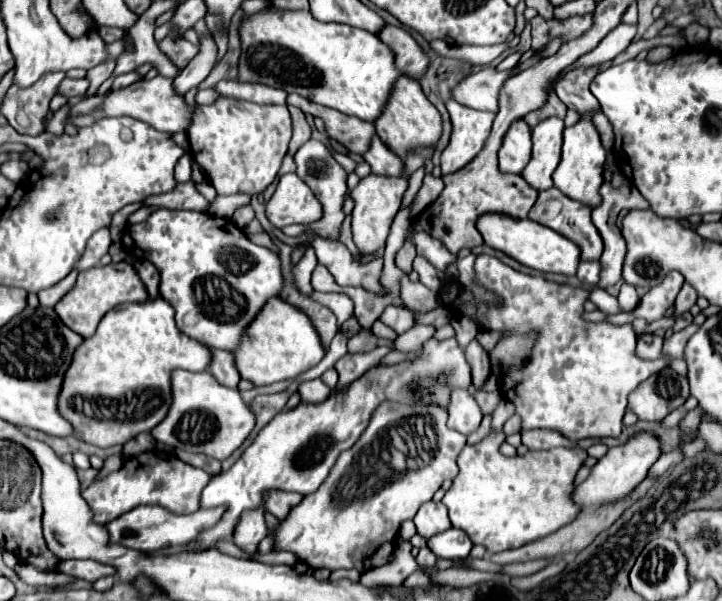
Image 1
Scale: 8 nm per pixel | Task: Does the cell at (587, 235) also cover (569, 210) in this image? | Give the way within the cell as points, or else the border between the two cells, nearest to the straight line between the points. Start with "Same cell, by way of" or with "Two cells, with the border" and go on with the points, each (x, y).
Same cell, by way of (579, 221)

